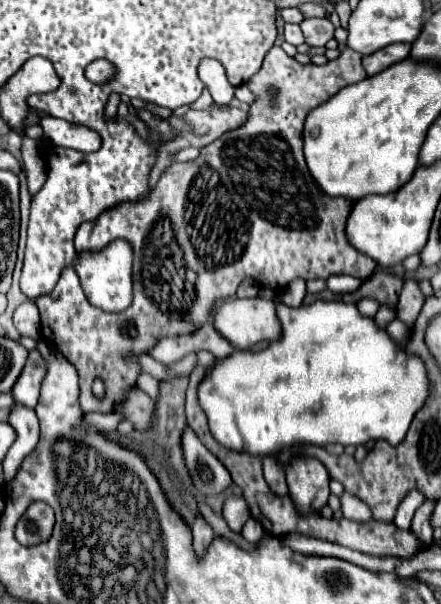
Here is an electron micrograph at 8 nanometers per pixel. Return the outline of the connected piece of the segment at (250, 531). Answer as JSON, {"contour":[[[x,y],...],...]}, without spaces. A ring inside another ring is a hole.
{"contour":[[[249,519],[249,521],[245,523],[243,531],[241,531],[241,535],[243,535],[247,541],[251,541],[251,543],[259,541],[259,537],[263,537],[263,533],[265,533],[265,529],[263,529],[261,523],[257,523],[255,519]]]}

